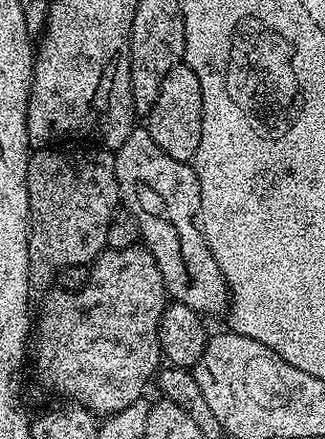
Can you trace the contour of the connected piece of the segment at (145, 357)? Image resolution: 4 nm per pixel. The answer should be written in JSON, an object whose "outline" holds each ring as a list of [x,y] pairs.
{"outline":[[[140,244],[126,246],[125,248],[107,247],[95,260],[92,261],[88,268],[88,280],[86,283],[75,290],[55,290],[49,291],[48,297],[44,300],[44,305],[40,308],[40,317],[34,320],[34,352],[44,356],[44,373],[41,374],[40,380],[52,392],[64,396],[60,398],[71,398],[75,403],[81,404],[89,412],[100,418],[107,418],[118,410],[126,410],[136,400],[145,395],[144,387],[150,384],[150,381],[157,375],[158,369],[162,364],[162,353],[160,351],[160,319],[166,307],[166,293],[164,283],[162,282],[162,270],[158,270],[158,262],[154,262],[154,254]]]}

